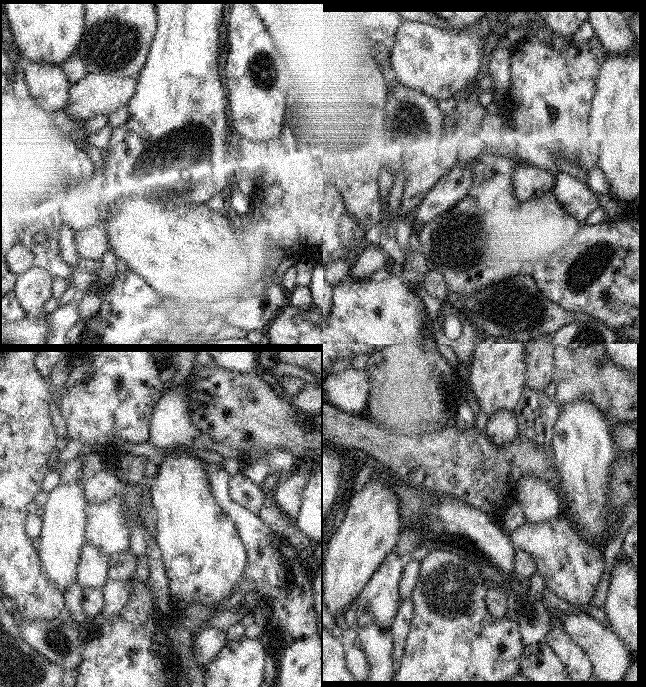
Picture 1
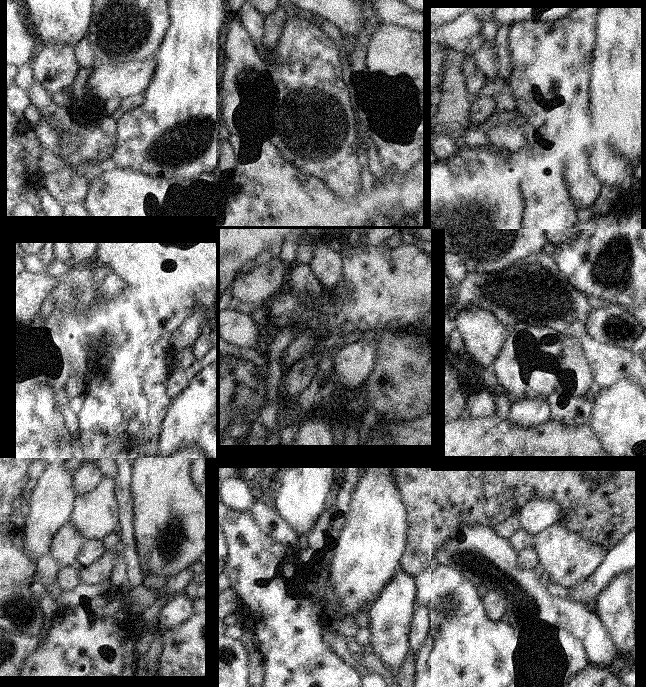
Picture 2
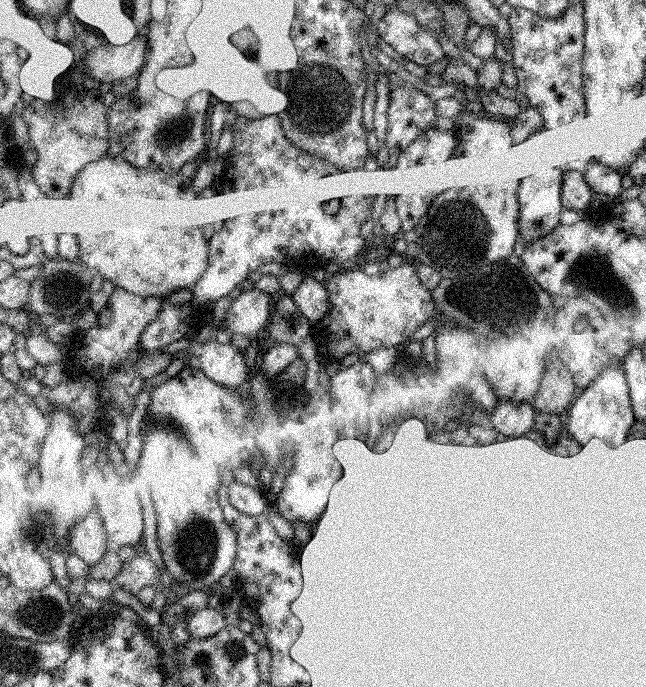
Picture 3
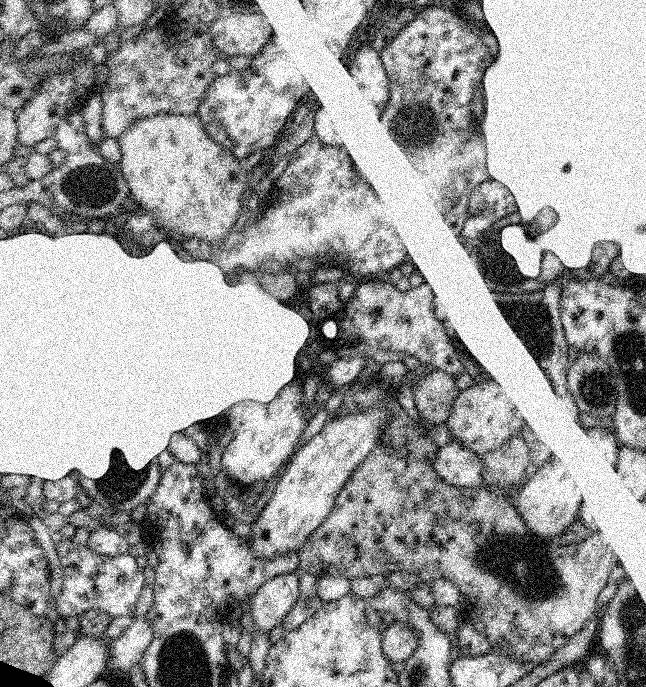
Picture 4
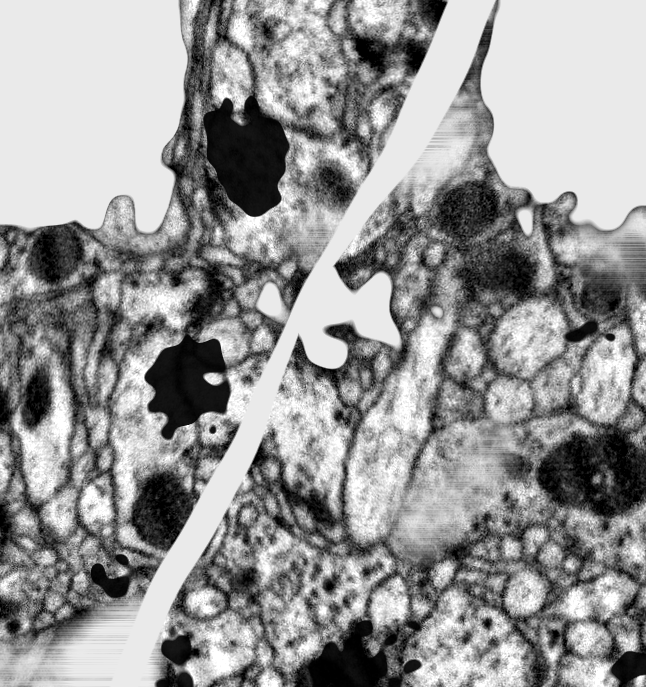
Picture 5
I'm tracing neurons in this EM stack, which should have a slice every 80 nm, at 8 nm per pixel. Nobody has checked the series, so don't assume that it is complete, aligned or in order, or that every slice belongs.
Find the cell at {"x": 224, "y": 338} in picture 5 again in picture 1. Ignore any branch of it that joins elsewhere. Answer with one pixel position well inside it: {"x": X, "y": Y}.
{"x": 233, "y": 357}

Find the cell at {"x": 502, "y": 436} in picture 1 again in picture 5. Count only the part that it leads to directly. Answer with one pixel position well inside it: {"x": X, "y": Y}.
{"x": 510, "y": 400}

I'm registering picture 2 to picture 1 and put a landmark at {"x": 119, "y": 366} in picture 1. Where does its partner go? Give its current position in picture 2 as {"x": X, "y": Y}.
{"x": 135, "y": 377}

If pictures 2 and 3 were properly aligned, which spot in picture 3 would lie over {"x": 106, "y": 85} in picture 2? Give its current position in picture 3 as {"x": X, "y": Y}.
{"x": 90, "y": 75}

